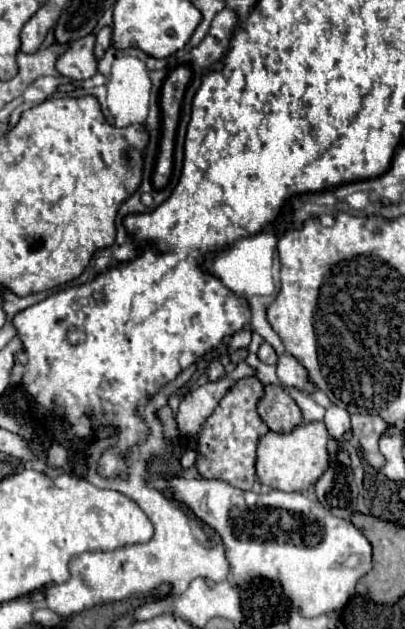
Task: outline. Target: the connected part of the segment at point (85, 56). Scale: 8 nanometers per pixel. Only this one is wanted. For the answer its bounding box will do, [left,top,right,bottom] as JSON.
[57,34,97,80]

